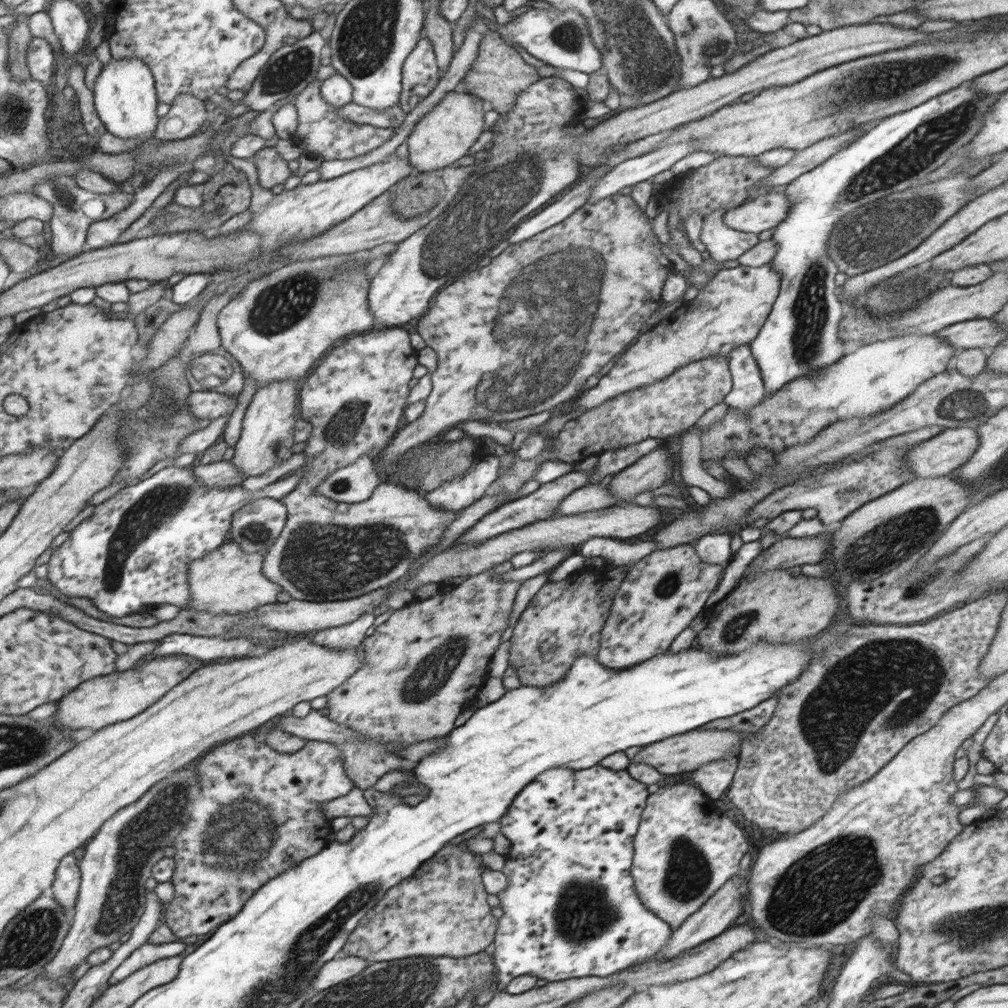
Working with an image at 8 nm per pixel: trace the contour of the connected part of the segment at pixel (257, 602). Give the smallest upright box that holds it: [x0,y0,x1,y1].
[182,542,283,614]

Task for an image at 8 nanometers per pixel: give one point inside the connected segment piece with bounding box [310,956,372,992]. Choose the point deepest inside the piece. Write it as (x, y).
(337, 970)

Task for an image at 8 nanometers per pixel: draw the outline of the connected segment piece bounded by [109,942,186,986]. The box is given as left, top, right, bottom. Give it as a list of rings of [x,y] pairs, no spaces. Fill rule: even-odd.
[[[170,942],[169,944],[149,944],[140,946],[139,950],[130,954],[118,968],[113,970],[109,978],[109,986],[114,986],[128,978],[133,972],[148,966],[158,960],[179,956],[186,948],[186,944]]]

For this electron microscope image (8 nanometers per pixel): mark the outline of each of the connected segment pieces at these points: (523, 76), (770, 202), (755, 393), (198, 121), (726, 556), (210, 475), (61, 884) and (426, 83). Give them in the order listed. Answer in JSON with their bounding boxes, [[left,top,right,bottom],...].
[[462,30,541,114],[723,185,790,235],[723,344,766,416],[156,94,206,141],[693,530,733,567],[194,461,248,489],[51,855,81,910],[398,37,439,114]]

